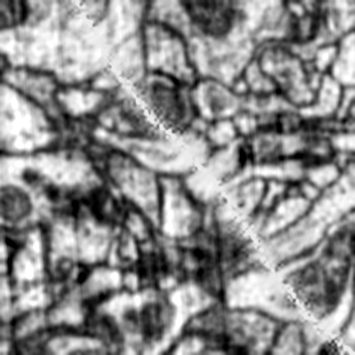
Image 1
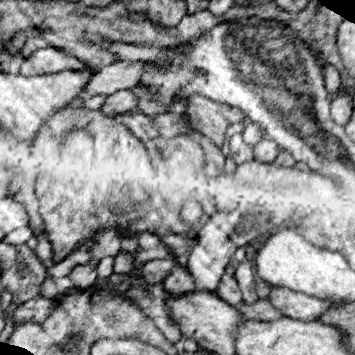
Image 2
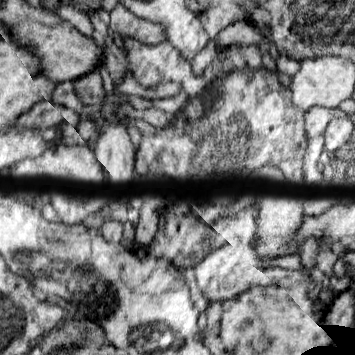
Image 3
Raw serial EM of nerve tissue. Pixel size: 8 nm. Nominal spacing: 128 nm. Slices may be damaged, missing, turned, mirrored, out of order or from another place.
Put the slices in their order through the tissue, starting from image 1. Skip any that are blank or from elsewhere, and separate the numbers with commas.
1, 2, 3

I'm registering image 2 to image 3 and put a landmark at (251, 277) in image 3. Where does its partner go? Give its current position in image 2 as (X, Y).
(154, 44)

